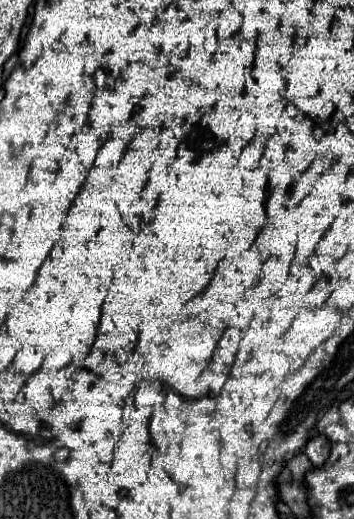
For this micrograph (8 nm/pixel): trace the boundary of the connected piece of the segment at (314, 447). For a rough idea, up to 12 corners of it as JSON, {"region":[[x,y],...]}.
{"region":[[324,435],[308,441],[304,453],[314,467],[322,467],[330,455],[330,441]]}

